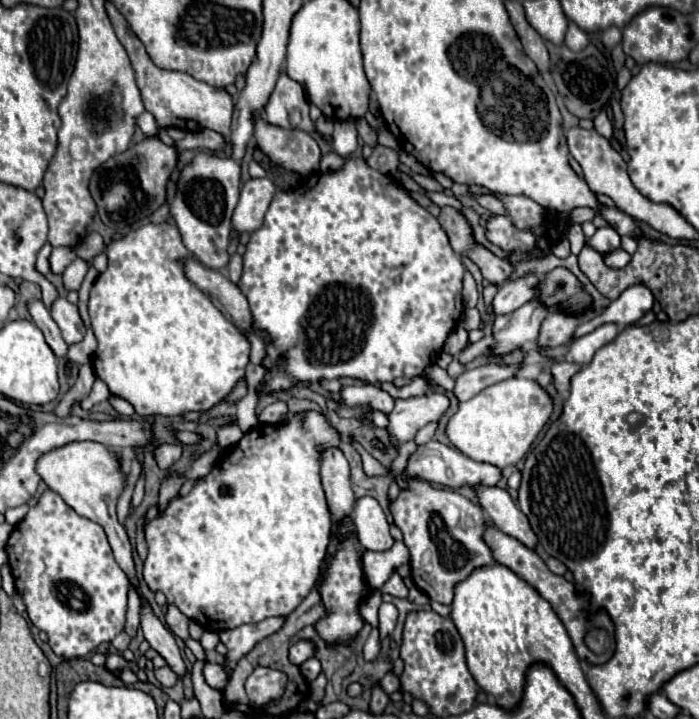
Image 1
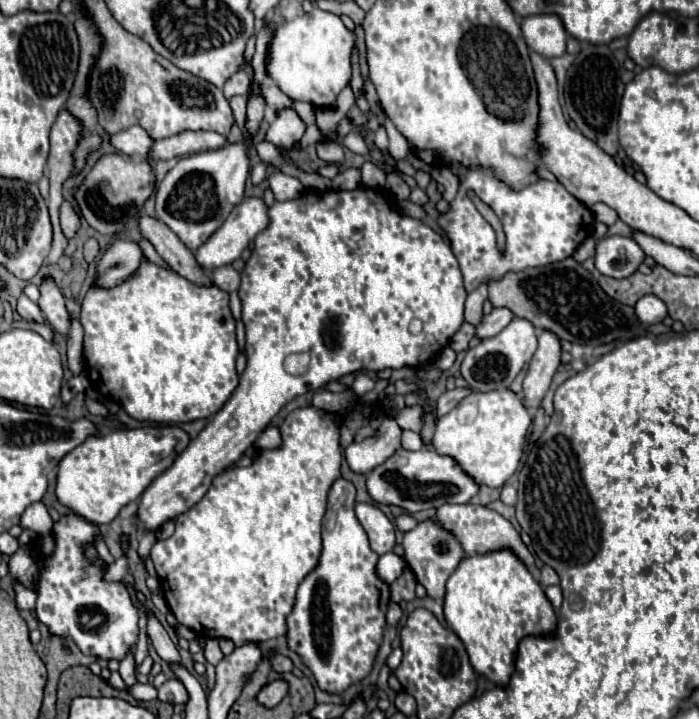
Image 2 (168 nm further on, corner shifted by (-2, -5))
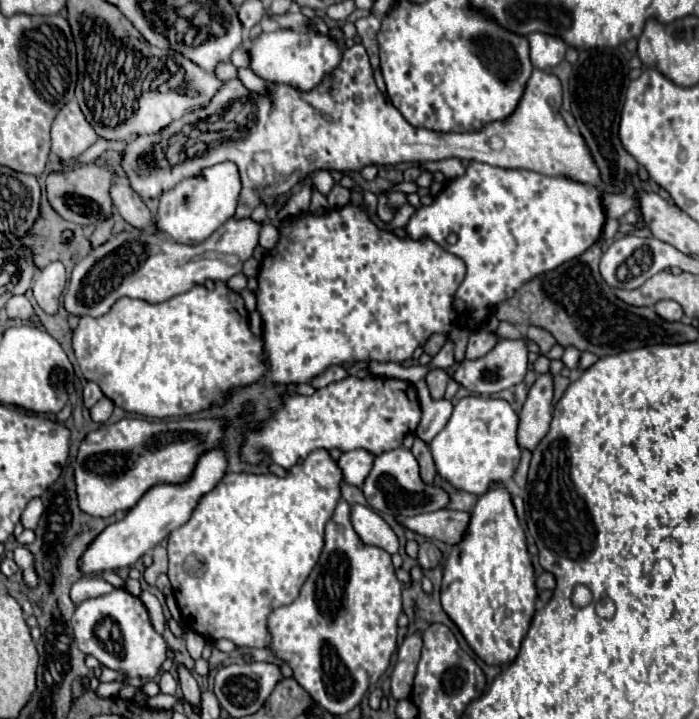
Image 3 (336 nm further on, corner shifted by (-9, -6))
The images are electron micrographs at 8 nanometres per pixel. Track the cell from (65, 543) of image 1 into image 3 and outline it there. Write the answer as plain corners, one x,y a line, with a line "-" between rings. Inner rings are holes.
118,588
78,606
78,648
94,656
104,668
120,670
128,678
150,680
160,672
168,646
152,628
140,598

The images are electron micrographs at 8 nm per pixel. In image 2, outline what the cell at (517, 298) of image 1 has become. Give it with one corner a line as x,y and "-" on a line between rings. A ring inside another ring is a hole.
495,307
489,315
483,317
483,321
477,325
477,337
485,339
485,337
493,337
497,335
501,329
507,327
507,323
511,323
515,315
511,315
511,311
507,311
507,307

